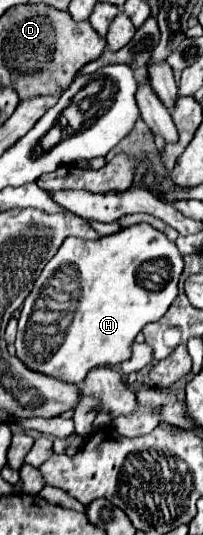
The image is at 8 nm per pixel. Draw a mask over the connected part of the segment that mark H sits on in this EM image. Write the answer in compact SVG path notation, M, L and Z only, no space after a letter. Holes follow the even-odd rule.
M132 225L94 241L84 241L78 237L66 239L56 255L46 263L34 291L22 305L16 335L18 359L26 367L56 377L64 383L80 383L92 367L118 365L126 361L130 357L130 345L140 329L152 321L158 321L176 299L182 269L184 259L176 243L152 225ZM52 277L62 277L62 291L72 291L70 301L58 303L52 297L42 295L44 285Z

